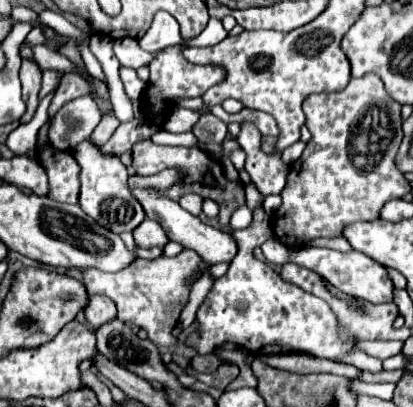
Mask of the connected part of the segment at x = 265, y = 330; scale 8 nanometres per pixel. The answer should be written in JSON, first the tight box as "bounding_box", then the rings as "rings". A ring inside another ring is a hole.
{"bounding_box":[188,208,384,374],"rings":[[[262,208],[254,210],[254,220],[246,230],[234,230],[232,236],[238,244],[238,254],[230,262],[228,272],[220,278],[220,282],[214,282],[208,298],[204,298],[204,302],[200,304],[200,328],[198,334],[192,334],[188,338],[188,346],[194,346],[198,354],[210,354],[212,348],[224,342],[232,342],[254,354],[306,352],[318,358],[340,360],[372,374],[384,370],[382,360],[354,350],[352,342],[340,340],[336,316],[324,300],[302,290],[296,284],[282,280],[272,268],[254,258],[254,249],[262,246],[272,236],[268,216]]]}

